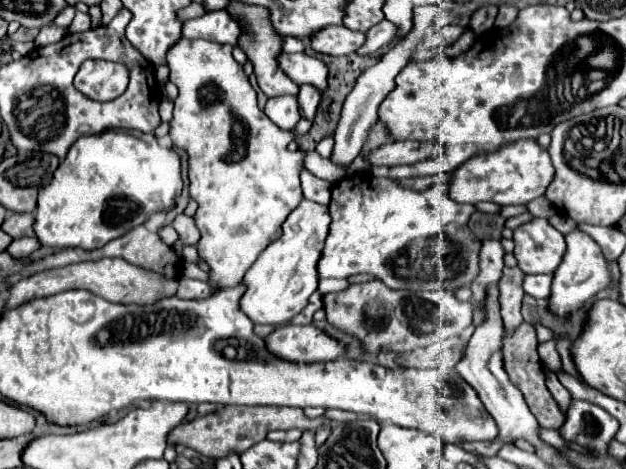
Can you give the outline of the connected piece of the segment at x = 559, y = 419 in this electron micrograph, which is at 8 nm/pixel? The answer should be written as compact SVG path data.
M523 323L517 331L513 331L509 337L505 337L503 339L503 355L505 355L505 371L509 373L511 381L515 385L519 385L519 389L523 391L523 395L529 403L529 409L535 415L535 419L539 421L539 425L545 429L559 429L563 425L565 417L545 385L545 373L543 373L543 365L541 365L541 359L537 353L535 327L529 323Z

